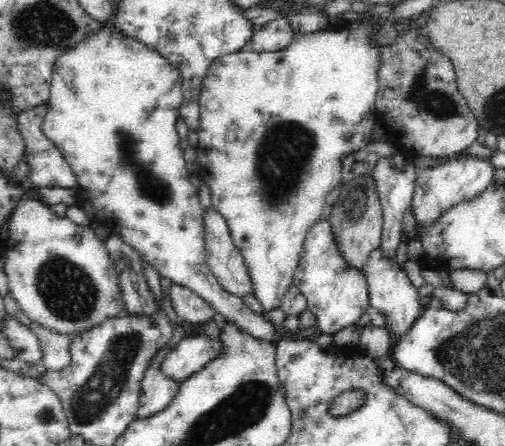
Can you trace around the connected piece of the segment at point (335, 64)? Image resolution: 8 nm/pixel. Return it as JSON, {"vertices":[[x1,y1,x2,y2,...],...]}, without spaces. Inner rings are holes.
{"vertices":[[359,18,354,19,352,21,351,28,343,27,342,29,328,29,325,31,317,31,309,34,295,34,294,38,291,41,289,46,284,47,283,50,279,51,267,51,257,53,250,48,241,50,237,53,228,54,219,58,216,58,211,66,208,68,207,77,203,80,203,85,201,88,201,94,199,97,199,106,200,106,200,115,199,118,199,126,196,128,196,132,198,134,198,144,197,144,197,162,199,162,199,178,203,178,203,182,209,186,212,207,219,212,223,216,223,219,226,220,227,226,230,227,230,235,234,241,234,245,238,247,239,252,242,253,242,257,244,258,244,263,247,265,249,275,251,275,251,286,255,295,255,298,261,303,265,314,267,315,270,310,277,308,280,306,282,298,286,295,286,292,289,290,289,287,294,284,294,272,298,266,299,254,301,254,301,250,304,246,305,236,307,236,307,232,309,232,309,228,311,226,317,224,322,217,323,205,325,204,325,198,327,195,341,183,341,162,349,156,349,154,353,154,353,152,359,152,361,148,365,148,367,144,370,143,371,132,373,132,373,126,378,122,378,117,376,114,375,108,375,98,376,98,376,88,377,88,377,68,379,68,378,64,378,50,379,46,373,43,373,35,371,35,371,28,367,28,365,23],[259,174,263,174,265,178,267,178,267,182,269,182,269,186,267,186,267,190,257,190,257,178,255,176,259,176]]}

